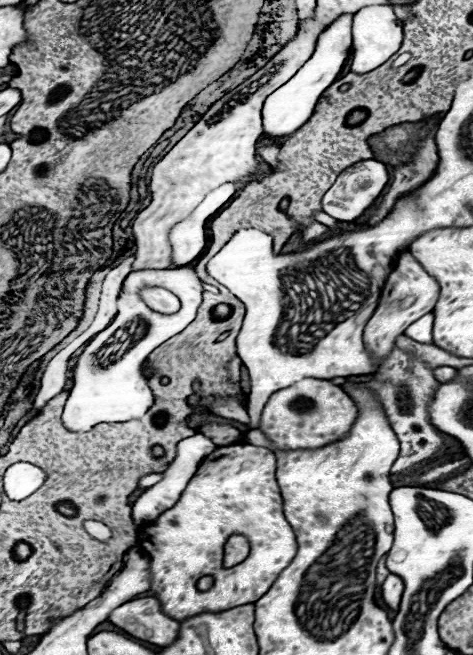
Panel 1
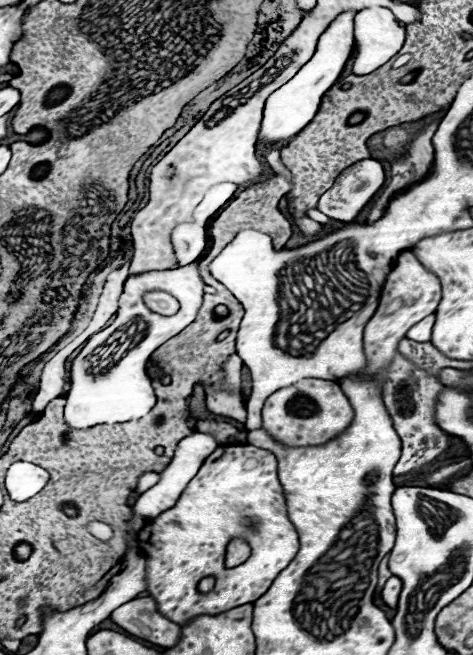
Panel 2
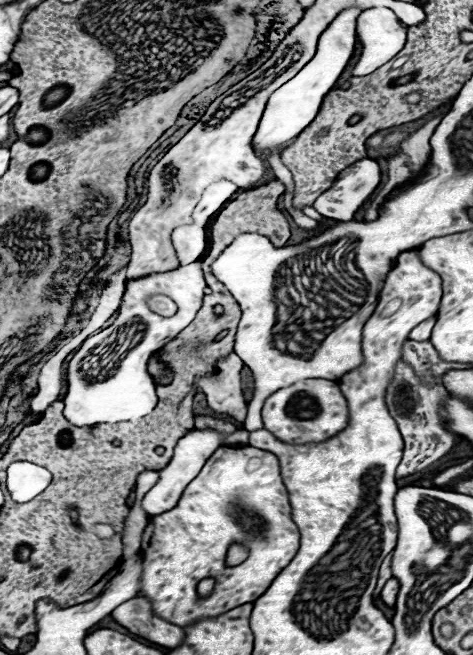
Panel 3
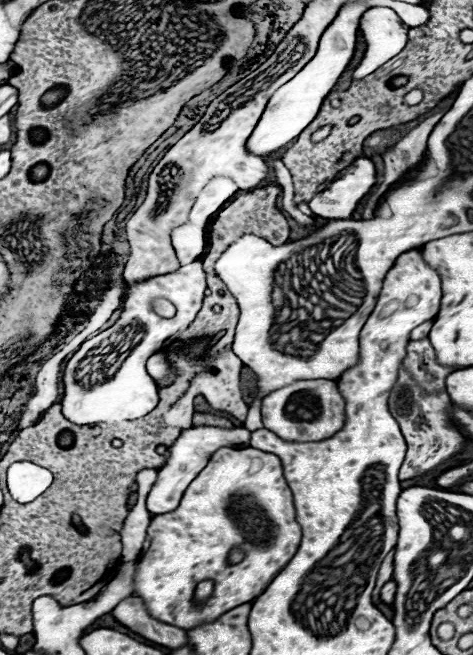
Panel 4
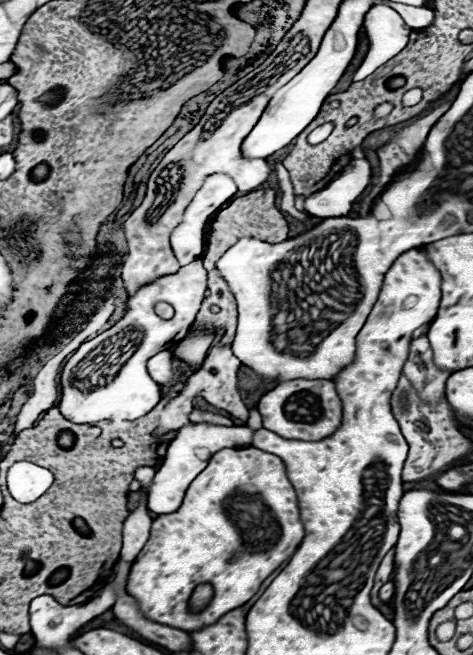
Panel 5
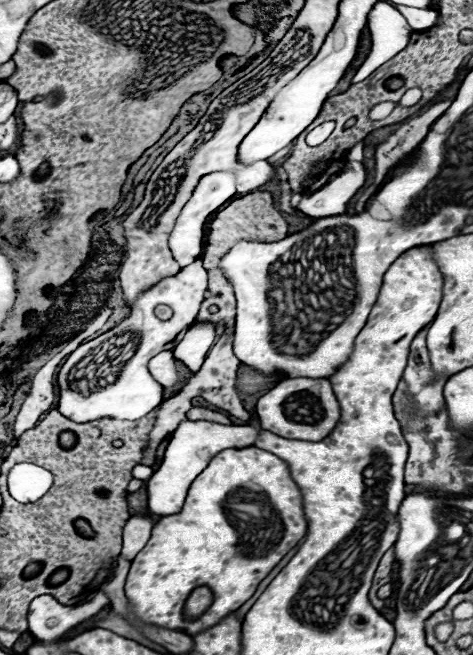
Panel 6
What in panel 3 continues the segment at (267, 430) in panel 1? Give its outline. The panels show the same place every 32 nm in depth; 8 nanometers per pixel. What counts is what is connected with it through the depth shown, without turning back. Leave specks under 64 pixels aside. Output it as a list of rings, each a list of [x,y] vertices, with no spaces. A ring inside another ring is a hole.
[[[310,378],[280,388],[272,396],[268,396],[262,408],[262,420],[264,428],[268,428],[268,432],[272,432],[286,444],[320,444],[348,426],[350,412],[348,402],[336,382]]]

